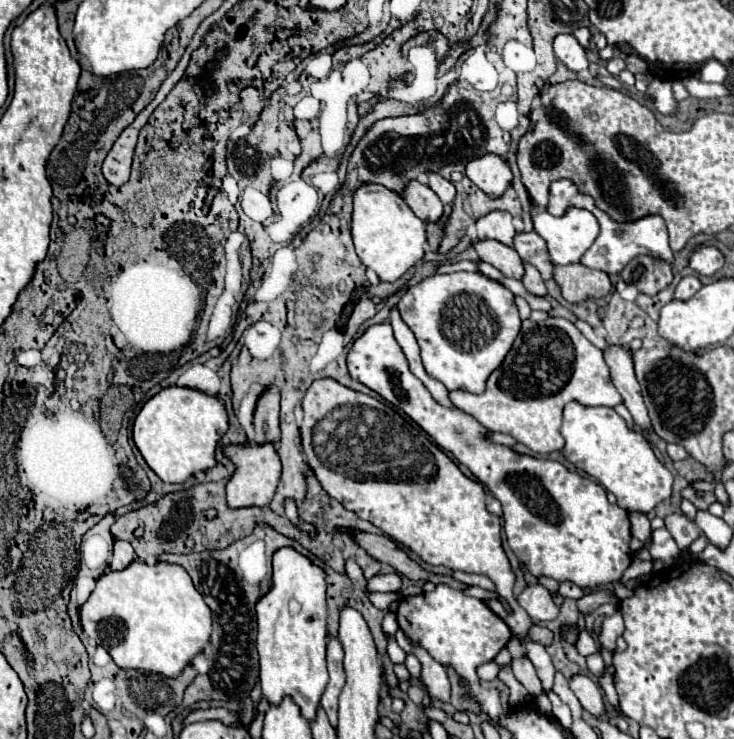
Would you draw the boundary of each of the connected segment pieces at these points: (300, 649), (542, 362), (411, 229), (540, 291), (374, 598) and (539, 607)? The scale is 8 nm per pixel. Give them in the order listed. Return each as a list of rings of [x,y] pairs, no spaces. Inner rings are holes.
[[[283,547],[279,551],[275,551],[273,555],[273,589],[257,603],[257,619],[259,619],[259,633],[257,633],[257,651],[259,651],[259,667],[261,667],[261,675],[259,675],[259,683],[263,689],[263,697],[269,705],[279,705],[285,697],[291,697],[293,703],[301,709],[301,715],[307,721],[315,721],[317,719],[317,709],[321,707],[321,695],[325,691],[327,685],[327,667],[325,667],[325,647],[327,647],[327,603],[325,603],[325,575],[319,567],[315,567],[307,557],[299,555],[295,549],[291,547]]]
[[[545,319],[539,323],[533,321],[523,321],[521,333],[517,335],[509,355],[505,357],[503,365],[491,373],[487,381],[487,389],[479,395],[465,393],[465,391],[451,391],[449,393],[451,401],[455,407],[463,409],[465,413],[473,415],[481,425],[485,425],[493,433],[507,433],[515,437],[519,443],[527,445],[535,453],[549,455],[553,451],[561,451],[565,447],[565,441],[559,433],[561,429],[561,419],[563,419],[563,407],[569,401],[577,403],[587,403],[587,407],[617,407],[621,401],[621,395],[617,393],[611,377],[609,377],[609,367],[603,359],[603,351],[591,345],[581,331],[565,319]]]
[[[363,185],[355,191],[351,233],[361,263],[367,269],[373,269],[385,283],[397,281],[425,255],[425,223],[409,209],[401,195],[395,195],[383,185]]]
[[[525,263],[523,285],[525,285],[525,289],[527,289],[531,295],[535,295],[535,297],[545,297],[545,295],[547,295],[547,287],[545,287],[541,275],[539,275],[537,269],[535,269],[533,265],[529,265],[529,263]]]
[[[371,593],[369,595],[371,603],[380,610],[389,608],[390,604],[398,599],[401,599],[399,593]]]
[[[533,585],[527,587],[519,597],[519,605],[529,613],[529,617],[537,623],[551,621],[559,615],[559,607],[555,605],[551,593],[543,585]]]

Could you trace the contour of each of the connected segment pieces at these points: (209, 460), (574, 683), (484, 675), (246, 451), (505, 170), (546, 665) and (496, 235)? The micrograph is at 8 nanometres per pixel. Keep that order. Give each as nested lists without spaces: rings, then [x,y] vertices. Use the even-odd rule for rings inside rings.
[[[167,387],[149,399],[133,423],[133,439],[147,465],[165,483],[185,483],[197,471],[217,465],[215,449],[229,429],[229,417],[219,397],[189,387]]]
[[[575,675],[569,685],[571,685],[571,691],[577,695],[577,699],[581,701],[583,709],[587,709],[593,715],[603,715],[605,703],[603,703],[601,691],[597,689],[597,685],[589,677]]]
[[[491,661],[491,663],[485,663],[485,665],[481,665],[479,667],[479,677],[483,679],[483,681],[493,681],[495,677],[497,677],[497,673],[499,673],[499,667]]]
[[[271,443],[267,445],[227,445],[225,455],[235,463],[235,475],[227,483],[227,505],[239,507],[267,507],[281,477],[281,461]]]
[[[485,155],[467,163],[467,177],[491,199],[501,197],[513,181],[509,165],[497,155]]]
[[[525,639],[525,649],[527,649],[527,655],[537,671],[537,677],[541,679],[541,685],[543,685],[543,691],[551,691],[553,689],[553,679],[555,679],[555,667],[551,663],[551,657],[547,655],[545,647],[531,641],[531,639]]]
[[[493,211],[485,217],[481,217],[475,225],[477,229],[477,240],[495,239],[503,245],[513,247],[513,237],[515,237],[515,227],[513,227],[513,219],[509,213],[505,211]]]

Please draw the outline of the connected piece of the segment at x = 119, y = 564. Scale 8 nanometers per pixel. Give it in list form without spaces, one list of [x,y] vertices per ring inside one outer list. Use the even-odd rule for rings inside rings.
[[[115,541],[113,559],[111,559],[111,565],[109,567],[113,571],[121,571],[127,565],[131,565],[135,559],[137,559],[137,553],[135,553],[135,549],[127,541]]]

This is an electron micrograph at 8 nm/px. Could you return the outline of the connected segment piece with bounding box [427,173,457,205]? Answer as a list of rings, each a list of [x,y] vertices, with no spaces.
[[[427,173],[429,177],[429,187],[437,193],[437,197],[445,203],[445,205],[453,205],[453,197],[457,193],[455,185],[447,179],[443,179],[439,173]]]

